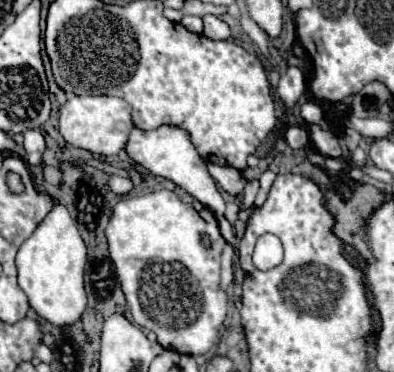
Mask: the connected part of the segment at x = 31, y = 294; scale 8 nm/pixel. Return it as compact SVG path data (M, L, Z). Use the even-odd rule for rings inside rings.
M52 198L52 210L44 220L38 222L32 236L20 246L16 254L18 268L18 286L28 296L30 306L54 326L68 326L76 322L86 308L84 292L84 266L86 266L86 244L80 238L78 223L68 210Z

